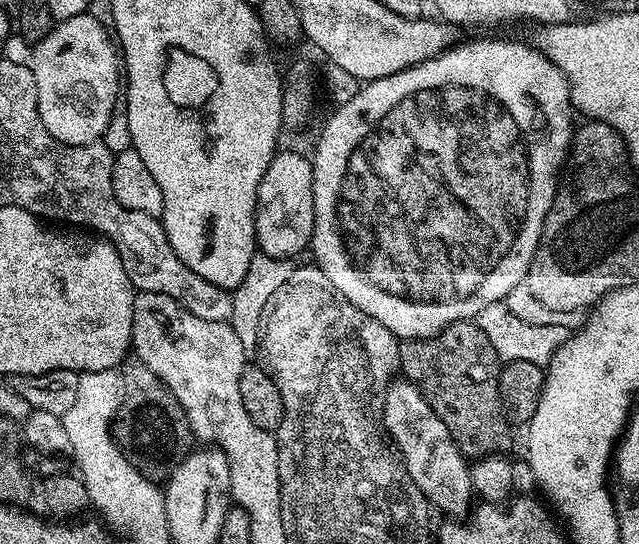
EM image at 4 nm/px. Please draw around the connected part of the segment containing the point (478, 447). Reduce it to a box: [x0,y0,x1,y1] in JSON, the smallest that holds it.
[399,319,513,459]

